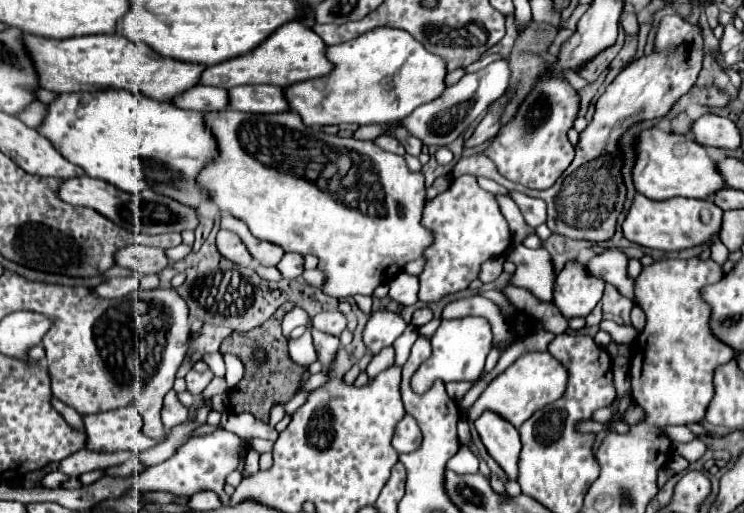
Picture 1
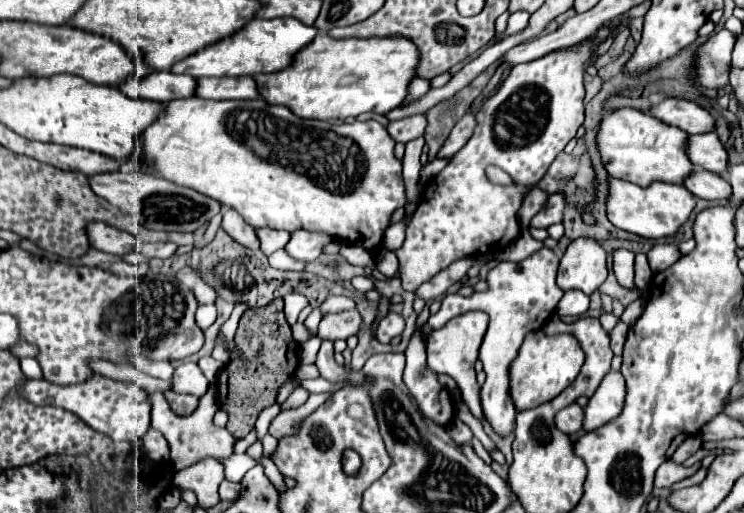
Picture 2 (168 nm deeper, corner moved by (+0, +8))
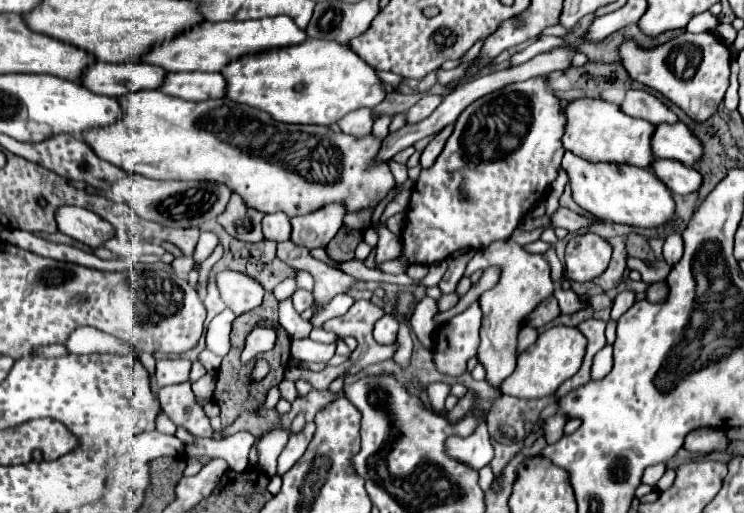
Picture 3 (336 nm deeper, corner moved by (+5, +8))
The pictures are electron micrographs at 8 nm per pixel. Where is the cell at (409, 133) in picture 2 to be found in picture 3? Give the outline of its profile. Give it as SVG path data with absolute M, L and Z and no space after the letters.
M432 94L420 98L420 102L408 110L408 122L414 124L414 122L428 118L440 106L442 100L444 100L444 96L432 96Z

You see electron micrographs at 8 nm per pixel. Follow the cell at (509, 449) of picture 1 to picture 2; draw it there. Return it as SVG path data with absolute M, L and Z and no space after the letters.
M545 246L519 264L499 262L489 272L487 292L475 292L473 296L467 298L461 294L447 294L441 302L441 310L427 320L427 324L435 330L445 326L445 322L449 322L451 318L465 314L469 310L483 310L489 314L489 330L479 350L479 360L483 362L483 370L487 374L487 380L481 386L481 406L483 406L483 416L491 424L493 432L503 438L513 432L517 416L517 410L509 396L507 370L513 358L517 356L517 350L525 334L531 330L539 330L545 324L545 320L555 312L555 306L563 296L563 292L555 284L557 266L559 266L559 256Z

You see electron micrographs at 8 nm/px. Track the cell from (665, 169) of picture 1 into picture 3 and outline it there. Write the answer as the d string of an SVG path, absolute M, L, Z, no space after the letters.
M578 98L566 102L564 118L566 128L562 144L572 154L588 162L620 162L620 164L634 164L638 168L650 168L654 160L650 150L654 126L650 122L626 116L616 104L606 102L602 98Z

